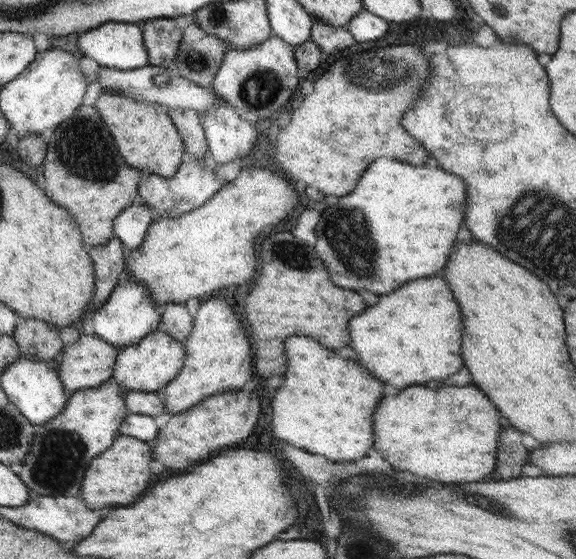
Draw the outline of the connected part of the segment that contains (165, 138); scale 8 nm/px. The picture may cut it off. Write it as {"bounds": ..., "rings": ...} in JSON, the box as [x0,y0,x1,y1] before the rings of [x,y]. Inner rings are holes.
{"bounds":[96,90,185,177],"rings":[[[104,90],[96,105],[100,117],[110,127],[110,133],[120,149],[124,161],[134,169],[148,171],[160,177],[172,177],[182,163],[185,148],[181,134],[165,109],[155,105],[144,105],[140,101],[126,97],[120,92]]]}

